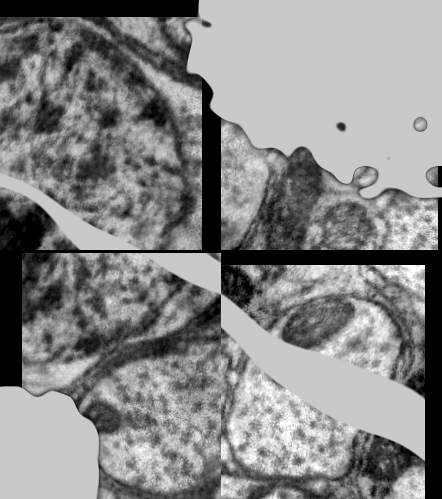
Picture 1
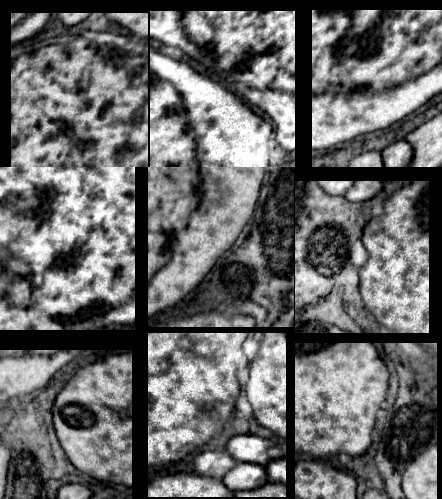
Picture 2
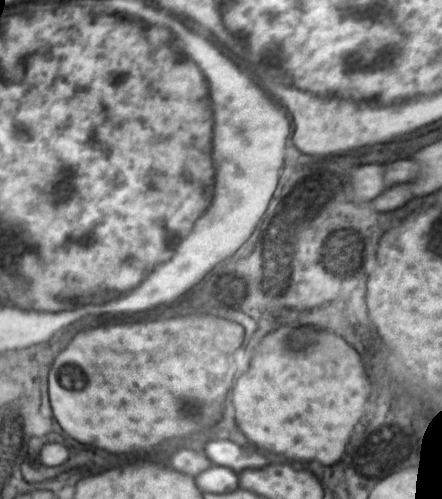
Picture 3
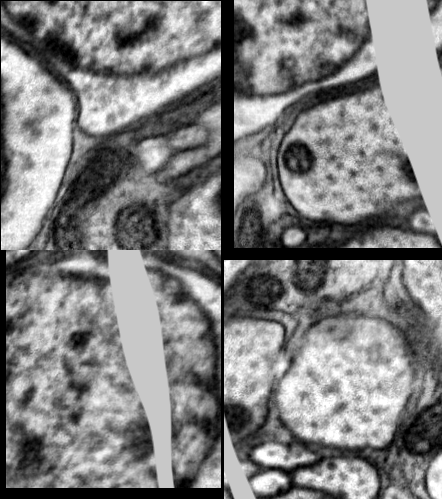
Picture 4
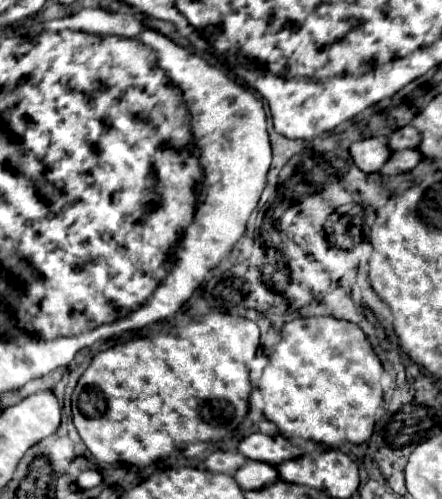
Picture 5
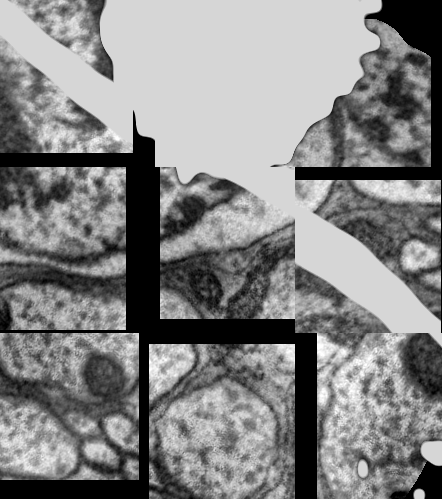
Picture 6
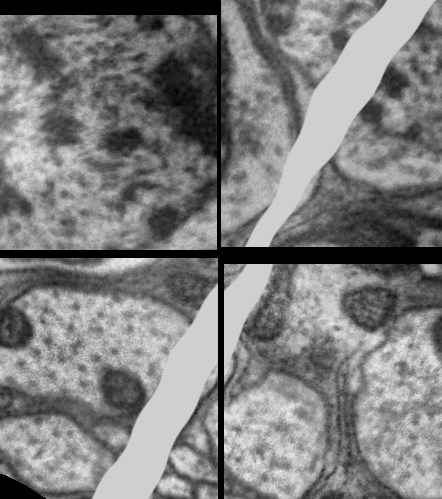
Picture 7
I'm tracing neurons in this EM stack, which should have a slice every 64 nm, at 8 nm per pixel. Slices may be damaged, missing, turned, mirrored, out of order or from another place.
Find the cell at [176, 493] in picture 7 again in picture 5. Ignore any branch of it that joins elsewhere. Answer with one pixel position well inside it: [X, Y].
[255, 476]

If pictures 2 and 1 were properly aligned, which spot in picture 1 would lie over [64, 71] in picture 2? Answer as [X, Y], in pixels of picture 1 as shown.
[52, 47]

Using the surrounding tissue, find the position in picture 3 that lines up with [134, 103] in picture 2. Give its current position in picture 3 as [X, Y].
[151, 77]

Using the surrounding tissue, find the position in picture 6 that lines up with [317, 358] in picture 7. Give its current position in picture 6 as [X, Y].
[269, 376]

